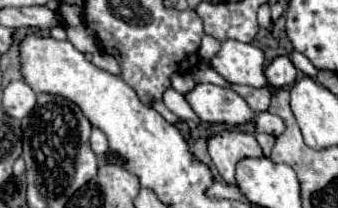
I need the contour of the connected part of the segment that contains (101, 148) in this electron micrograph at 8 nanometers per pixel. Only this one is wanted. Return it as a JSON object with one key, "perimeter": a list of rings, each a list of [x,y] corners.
{"perimeter":[[[93,129],[93,133],[91,133],[91,149],[95,151],[95,155],[105,155],[109,149],[107,137],[99,129]]]}

